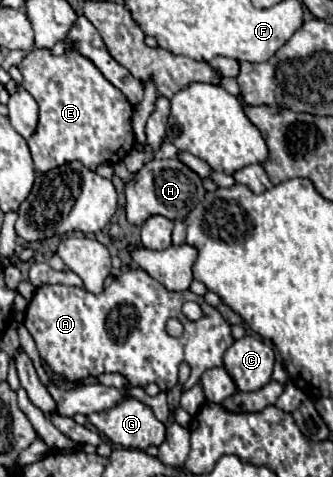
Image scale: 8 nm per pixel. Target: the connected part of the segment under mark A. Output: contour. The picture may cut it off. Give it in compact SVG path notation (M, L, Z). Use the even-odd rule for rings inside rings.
M141 268L119 274L99 296L63 284L37 288L25 312L25 328L33 336L41 360L65 380L119 372L131 386L145 388L153 382L163 392L177 384L177 368L181 362L191 366L191 376L183 384L185 392L199 382L199 376L207 368L223 366L223 352L233 344L229 324L201 296L189 290L171 292ZM189 300L201 306L203 316L197 322L181 312L181 306ZM169 318L177 318L185 326L183 336L173 338L165 332Z

